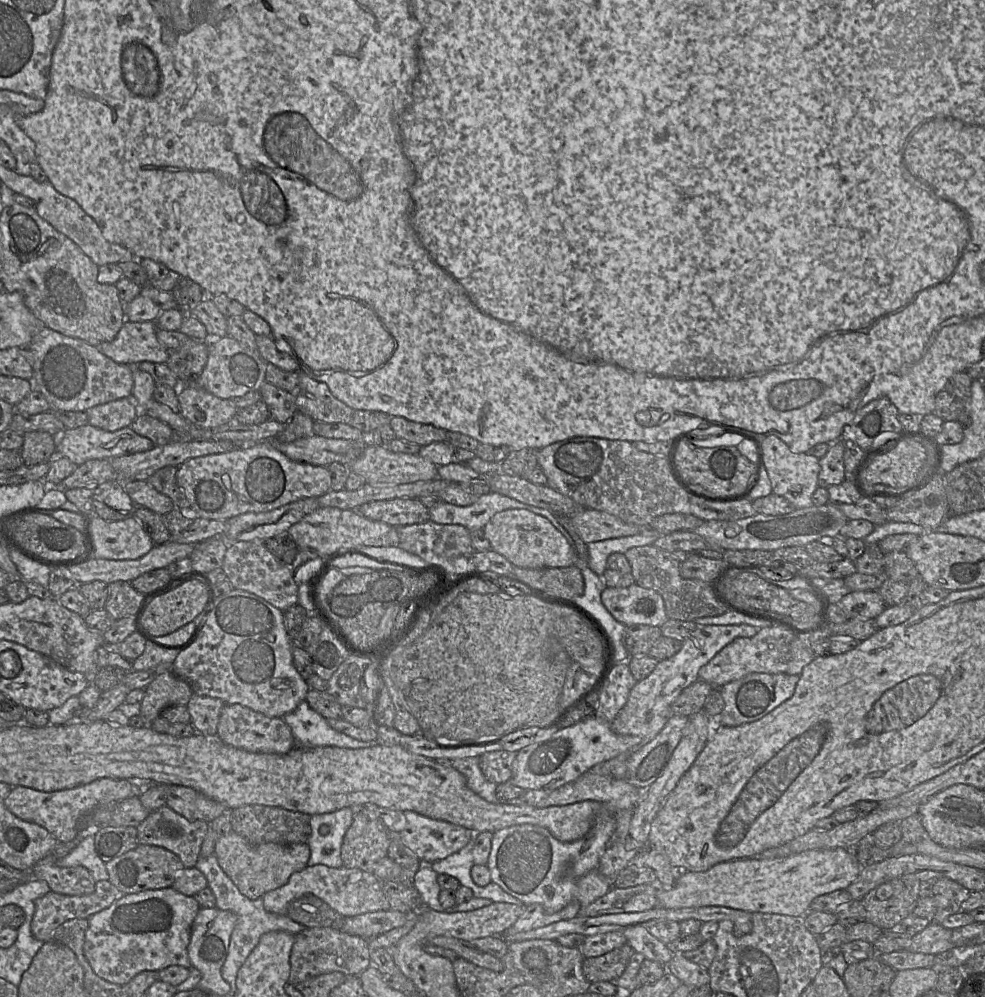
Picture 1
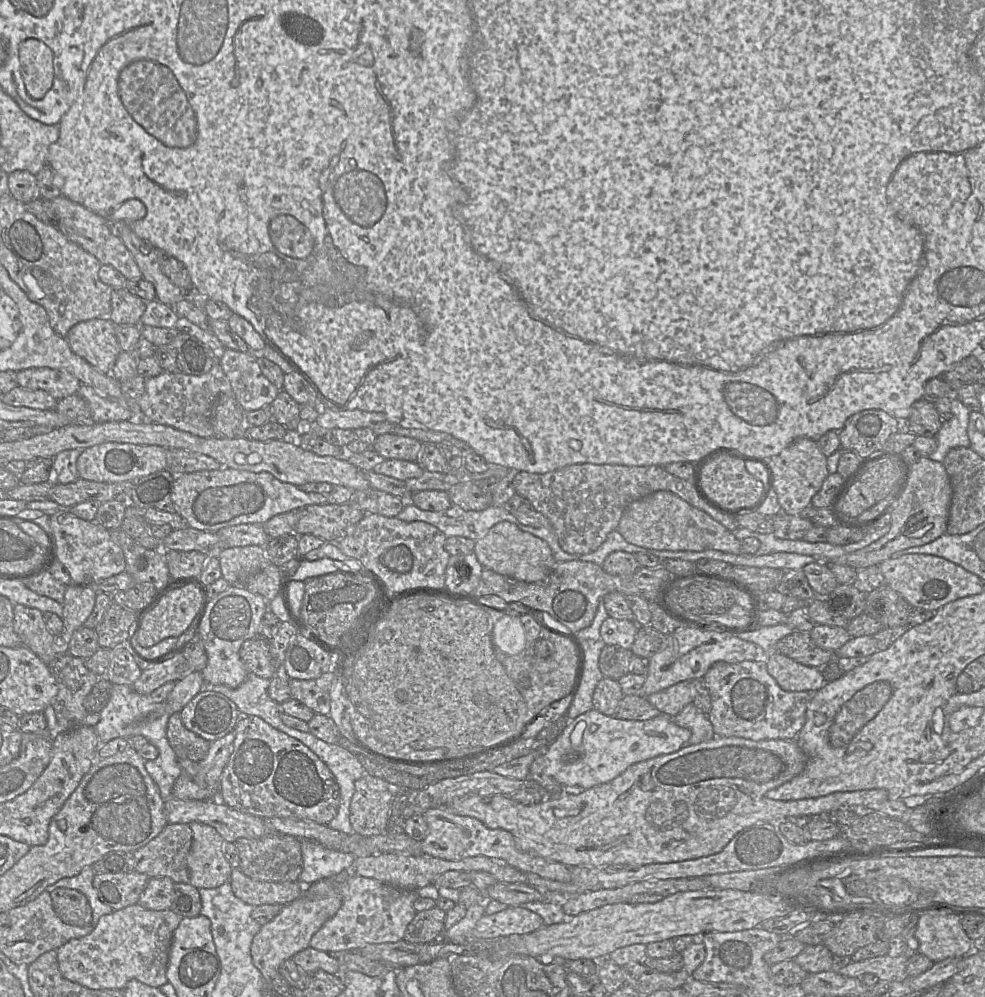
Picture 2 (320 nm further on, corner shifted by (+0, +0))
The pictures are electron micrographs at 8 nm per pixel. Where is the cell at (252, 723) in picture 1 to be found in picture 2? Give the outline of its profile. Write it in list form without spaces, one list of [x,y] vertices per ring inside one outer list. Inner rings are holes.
[[[241,716],[234,728],[233,751],[220,778],[218,799],[230,808],[260,818],[277,817],[304,819],[314,821],[318,824],[328,825],[328,823],[336,816],[338,812],[340,805],[340,790],[334,775],[331,773],[327,765],[301,741],[275,729],[258,716]]]

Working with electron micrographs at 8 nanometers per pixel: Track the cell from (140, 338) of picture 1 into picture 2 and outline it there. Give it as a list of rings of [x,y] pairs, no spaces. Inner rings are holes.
[[[97,318],[74,325],[66,340],[71,350],[104,374],[111,374],[121,348],[116,325],[108,318]]]

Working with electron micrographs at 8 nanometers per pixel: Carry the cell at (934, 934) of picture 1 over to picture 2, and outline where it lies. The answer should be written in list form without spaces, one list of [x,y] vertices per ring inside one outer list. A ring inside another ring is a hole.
[[[888,955],[870,958],[867,960],[851,961],[837,972],[843,976],[858,978],[863,974],[873,974],[881,981],[903,981],[907,976],[907,962],[909,958],[900,955]]]

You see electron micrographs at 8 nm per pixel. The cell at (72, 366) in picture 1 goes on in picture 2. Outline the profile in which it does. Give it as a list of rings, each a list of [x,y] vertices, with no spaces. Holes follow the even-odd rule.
[[[81,385],[78,394],[87,402],[89,419],[94,423],[131,420],[132,413],[117,401],[98,394],[88,385]]]

